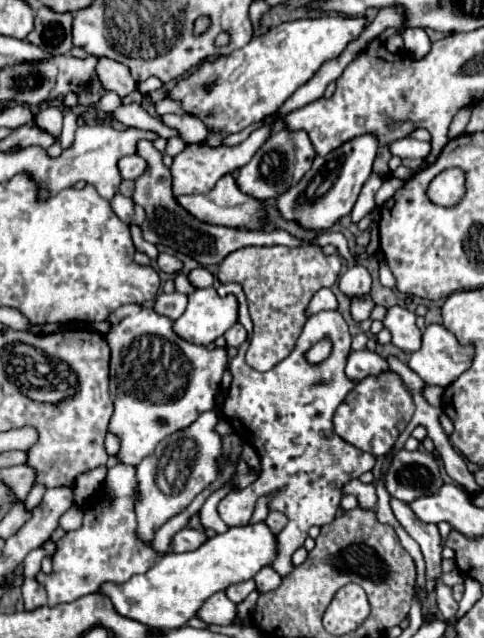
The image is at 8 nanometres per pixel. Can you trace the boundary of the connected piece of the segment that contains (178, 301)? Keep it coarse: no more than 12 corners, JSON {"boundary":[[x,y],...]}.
{"boundary":[[174,291],[156,297],[154,311],[170,319],[184,313],[188,297]]}

